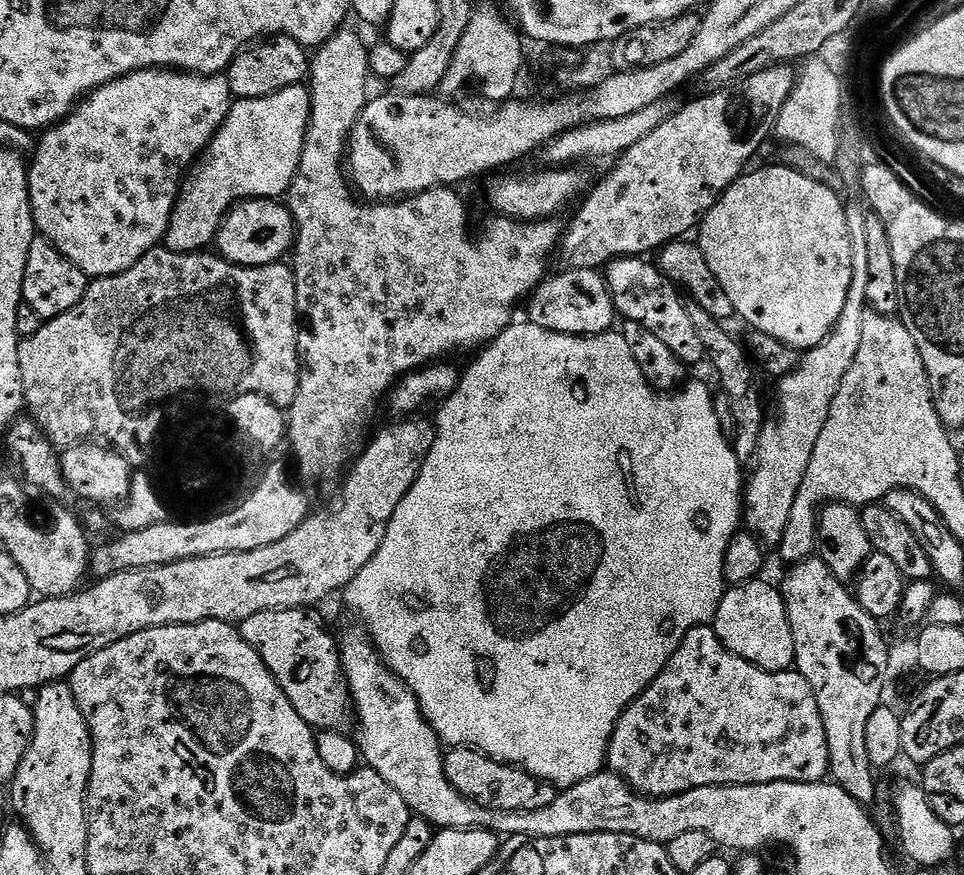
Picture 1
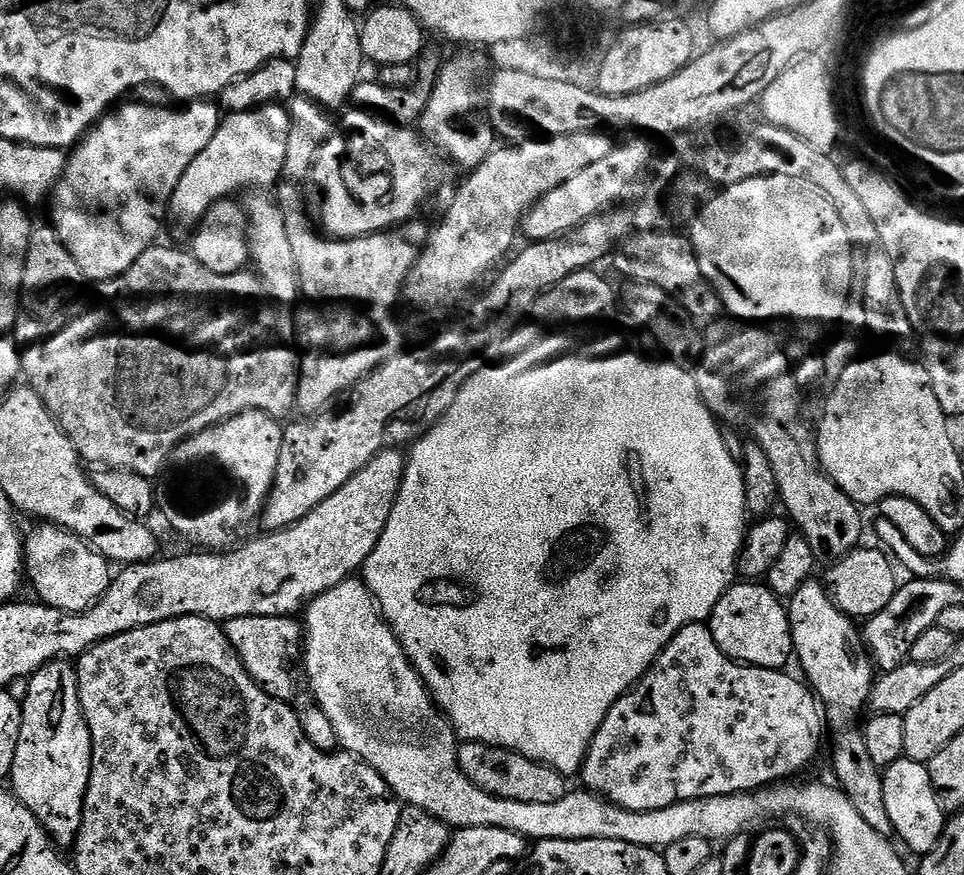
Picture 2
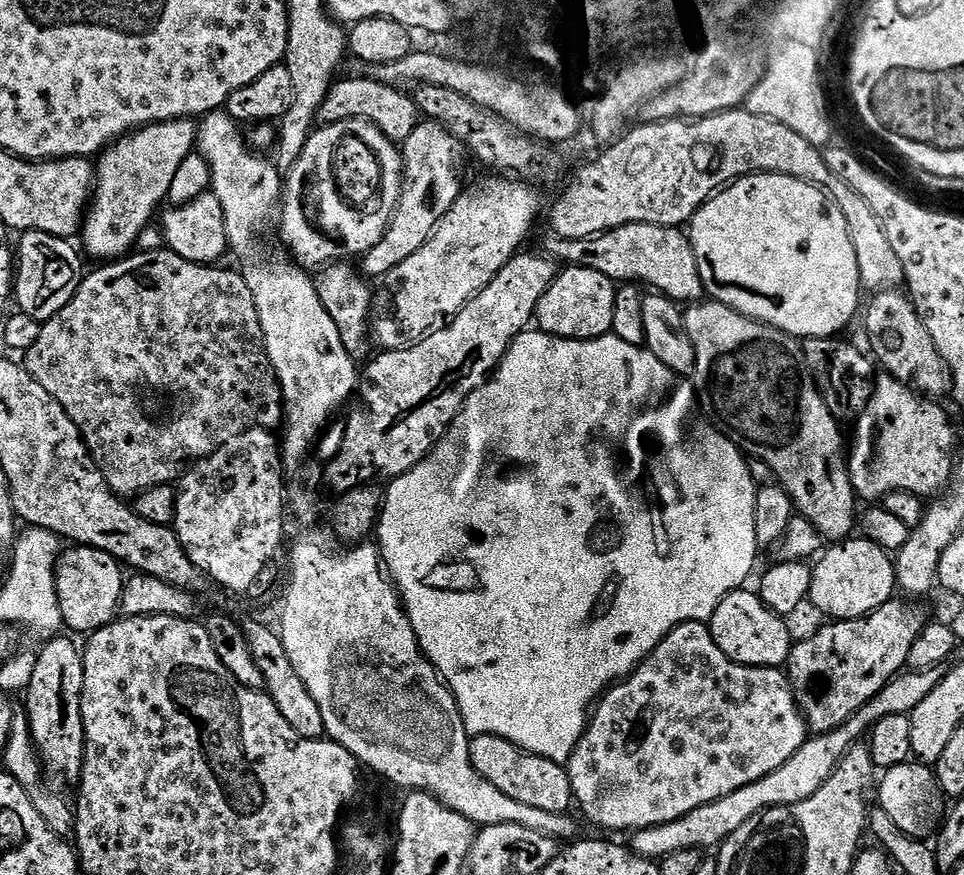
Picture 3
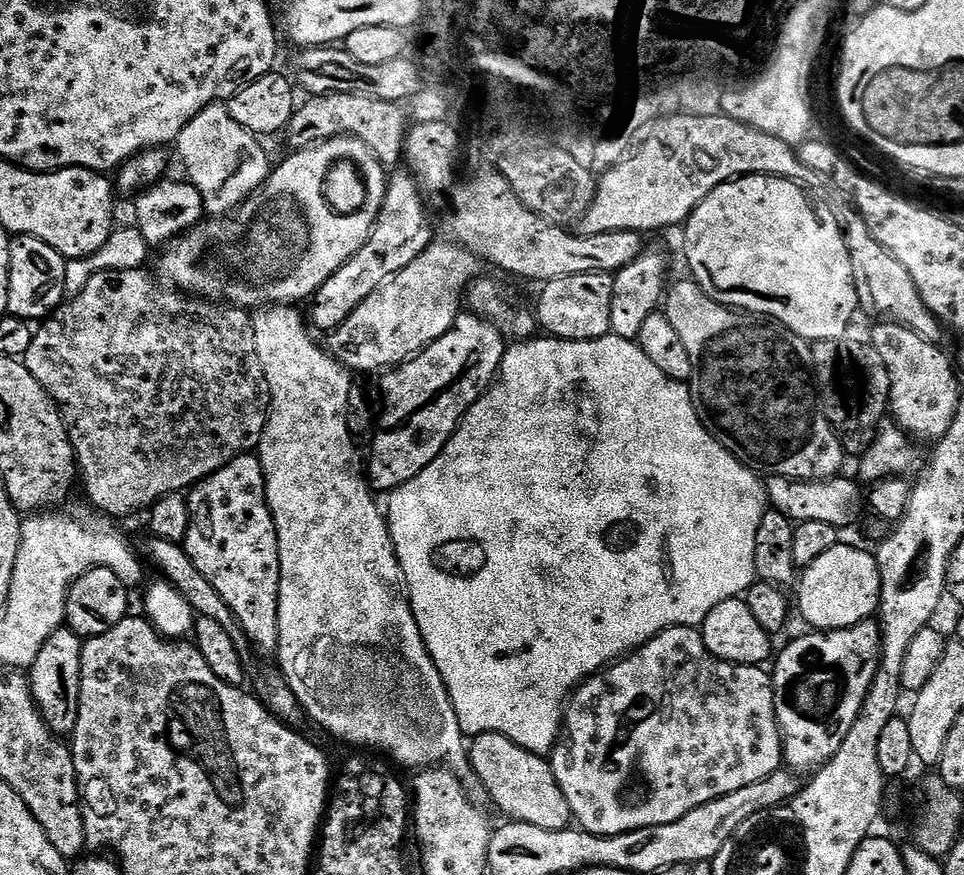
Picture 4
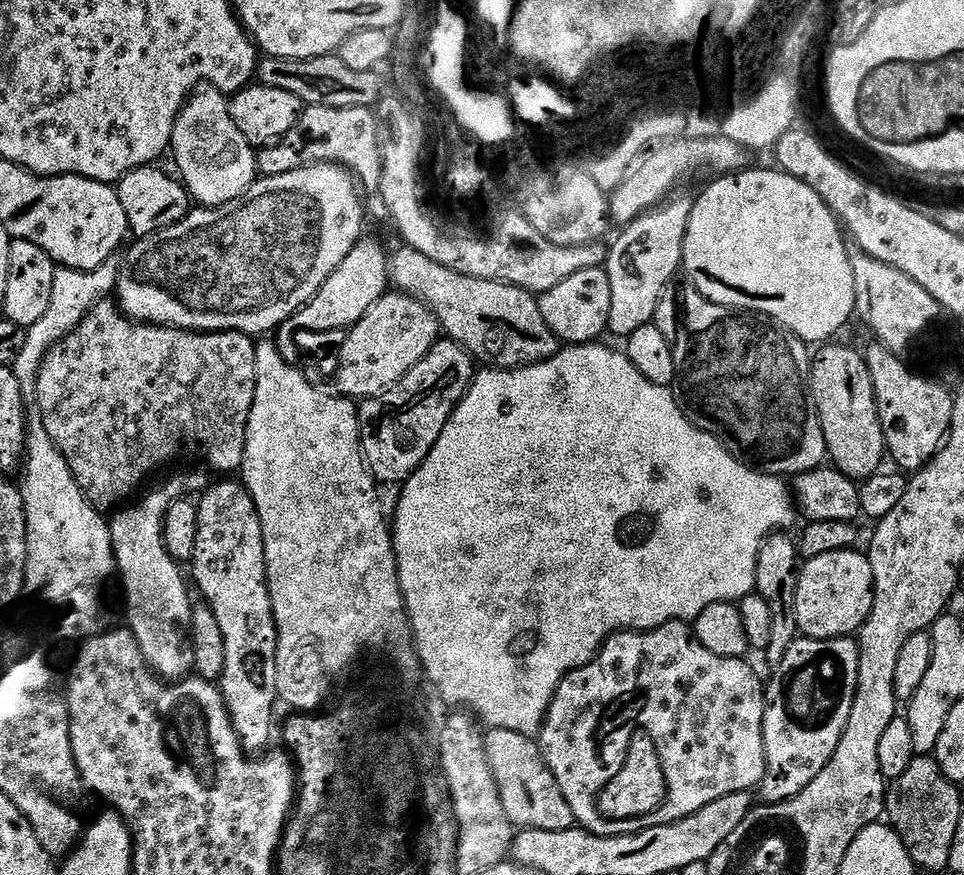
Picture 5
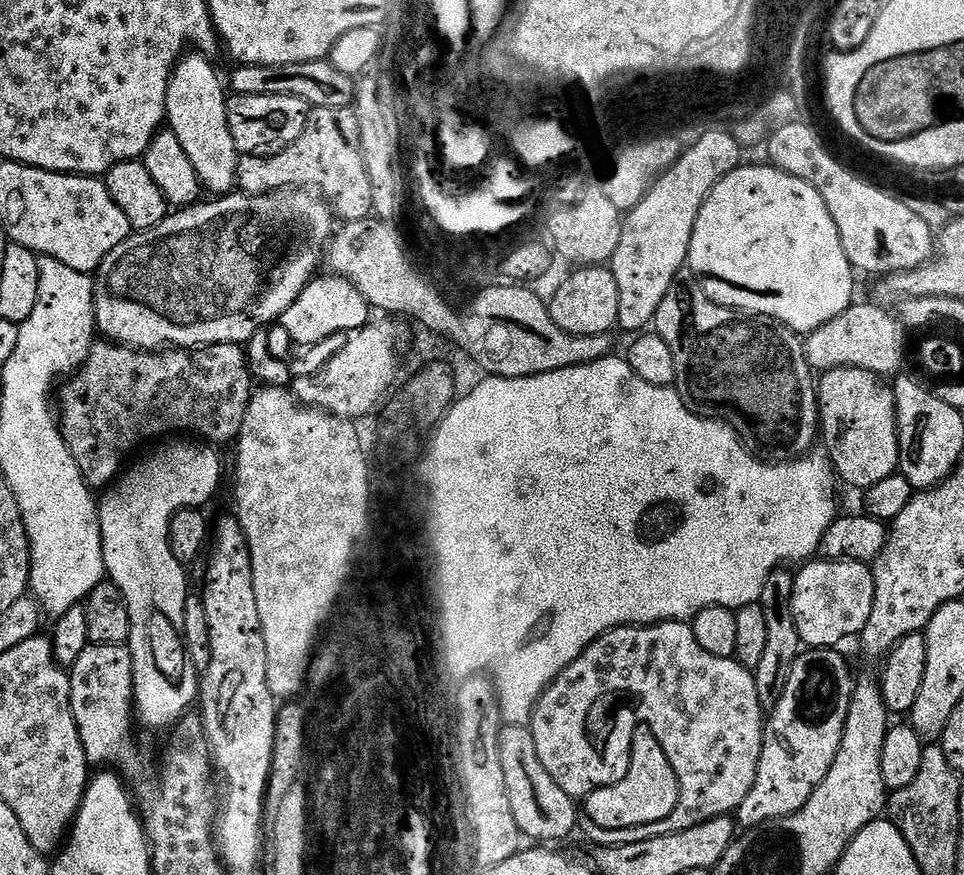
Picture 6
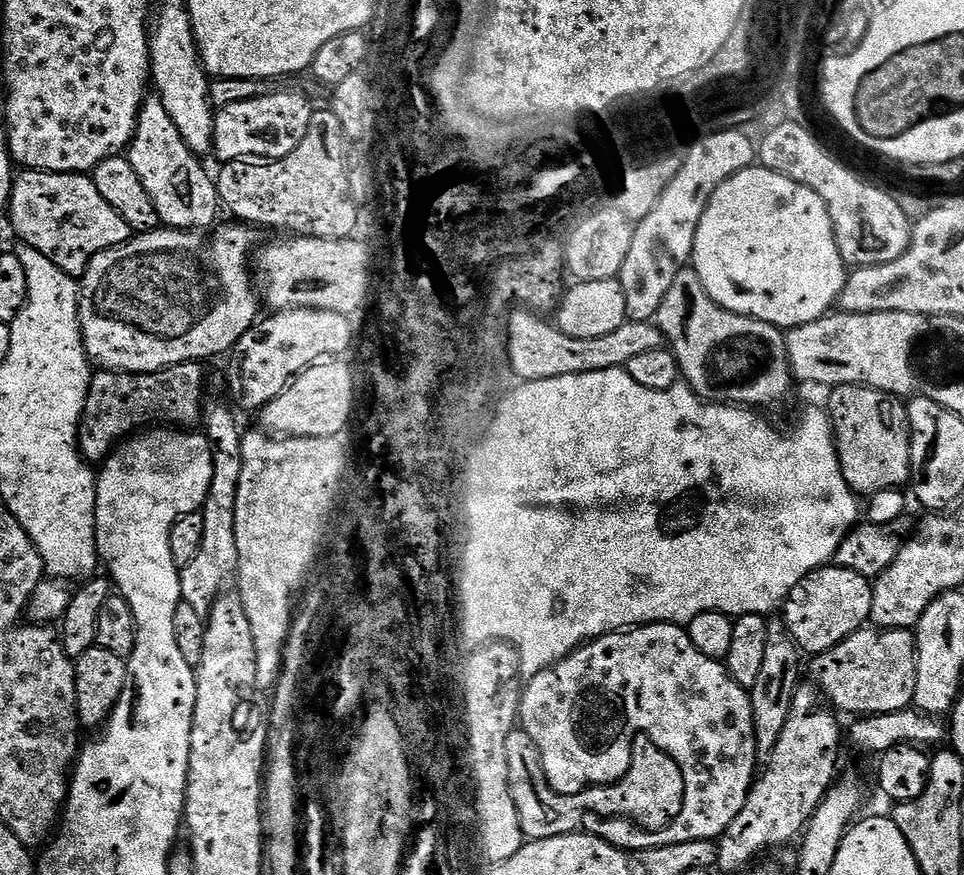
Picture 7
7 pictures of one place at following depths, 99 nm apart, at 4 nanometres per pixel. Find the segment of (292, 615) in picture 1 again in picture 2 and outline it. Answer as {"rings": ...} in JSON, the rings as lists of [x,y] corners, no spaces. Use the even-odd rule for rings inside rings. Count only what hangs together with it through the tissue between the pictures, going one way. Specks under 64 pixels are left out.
{"rings":[[[243,616],[223,621],[222,627],[252,681],[276,700],[295,701],[297,660],[303,643],[301,621],[291,616]]]}

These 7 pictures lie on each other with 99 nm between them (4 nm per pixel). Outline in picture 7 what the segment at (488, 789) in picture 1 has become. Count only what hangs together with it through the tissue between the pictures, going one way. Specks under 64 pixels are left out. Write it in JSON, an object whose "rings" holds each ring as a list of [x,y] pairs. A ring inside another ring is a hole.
{"rings":[[[513,730],[506,738],[506,770],[510,782],[510,798],[514,798],[514,806],[518,810],[518,818],[528,840],[564,836],[581,827],[576,822],[576,808],[572,808],[572,800],[560,800],[564,793],[555,792],[550,782],[546,782],[538,750],[530,734],[523,730]]]}

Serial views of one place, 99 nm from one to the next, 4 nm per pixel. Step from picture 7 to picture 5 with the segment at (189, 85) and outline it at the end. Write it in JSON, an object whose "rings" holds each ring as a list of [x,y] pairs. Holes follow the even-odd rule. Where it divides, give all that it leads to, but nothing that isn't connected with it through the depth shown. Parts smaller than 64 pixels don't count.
{"rings":[[[204,86],[189,96],[174,122],[170,156],[176,159],[175,171],[197,205],[217,208],[237,200],[258,179],[257,155],[254,145],[238,130],[225,93]]]}

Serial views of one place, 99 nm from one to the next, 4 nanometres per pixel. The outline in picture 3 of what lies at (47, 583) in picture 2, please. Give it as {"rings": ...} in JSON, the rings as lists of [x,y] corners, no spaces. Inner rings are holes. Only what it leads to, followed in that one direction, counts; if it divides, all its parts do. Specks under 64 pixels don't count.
{"rings":[[[68,546],[56,562],[56,605],[60,607],[63,627],[91,634],[107,628],[120,612],[120,599],[126,579],[119,560],[97,548]]]}

